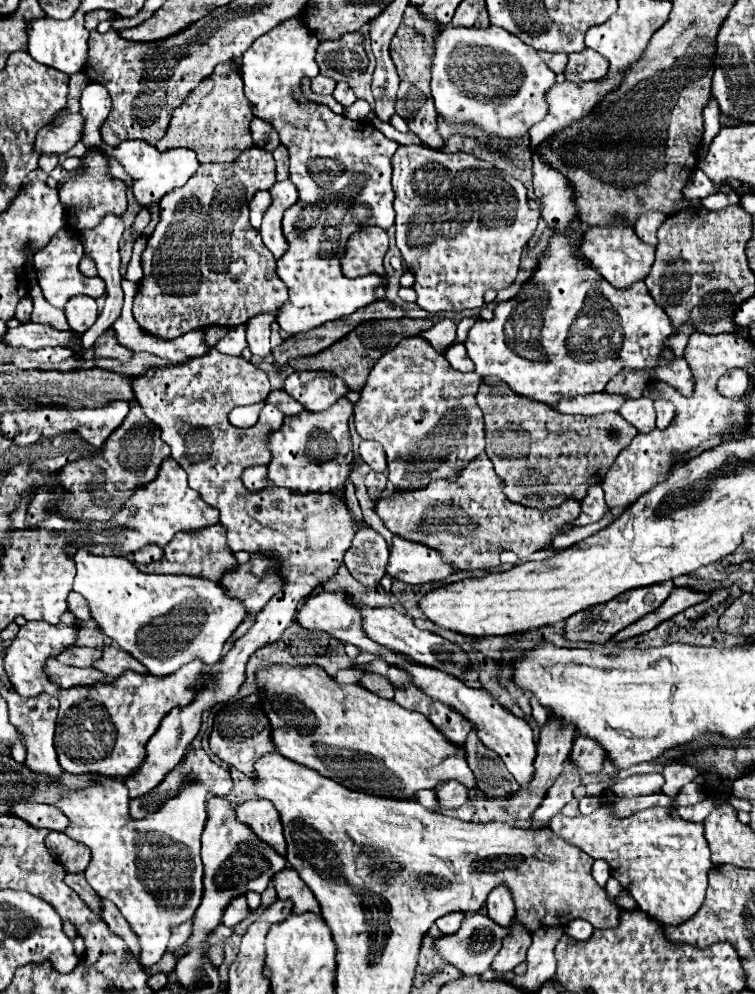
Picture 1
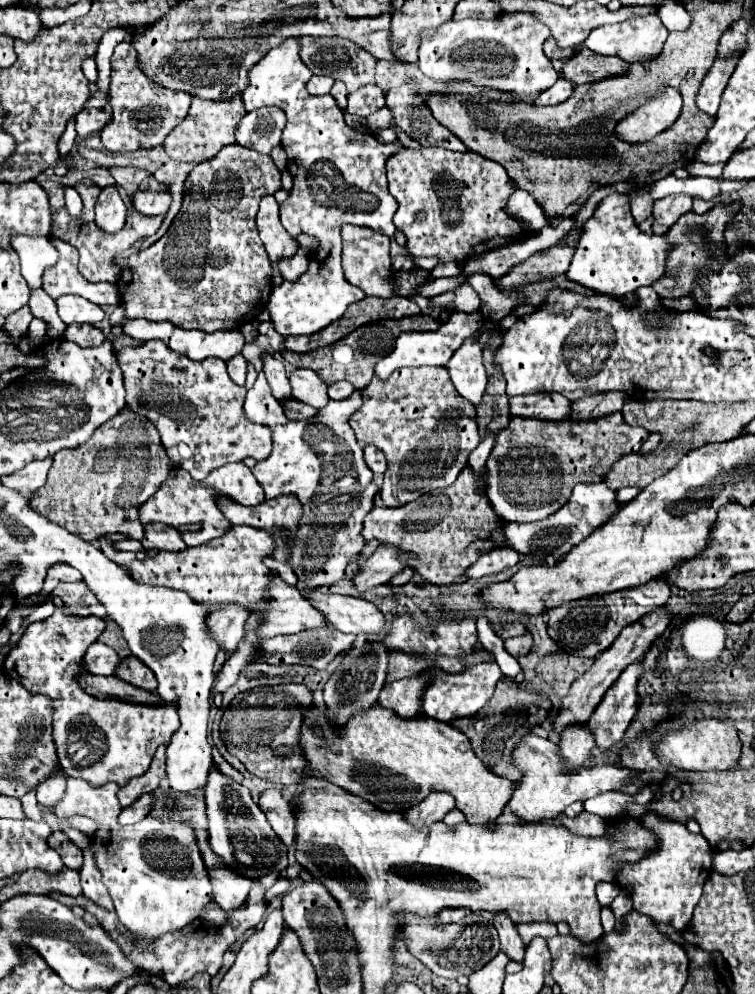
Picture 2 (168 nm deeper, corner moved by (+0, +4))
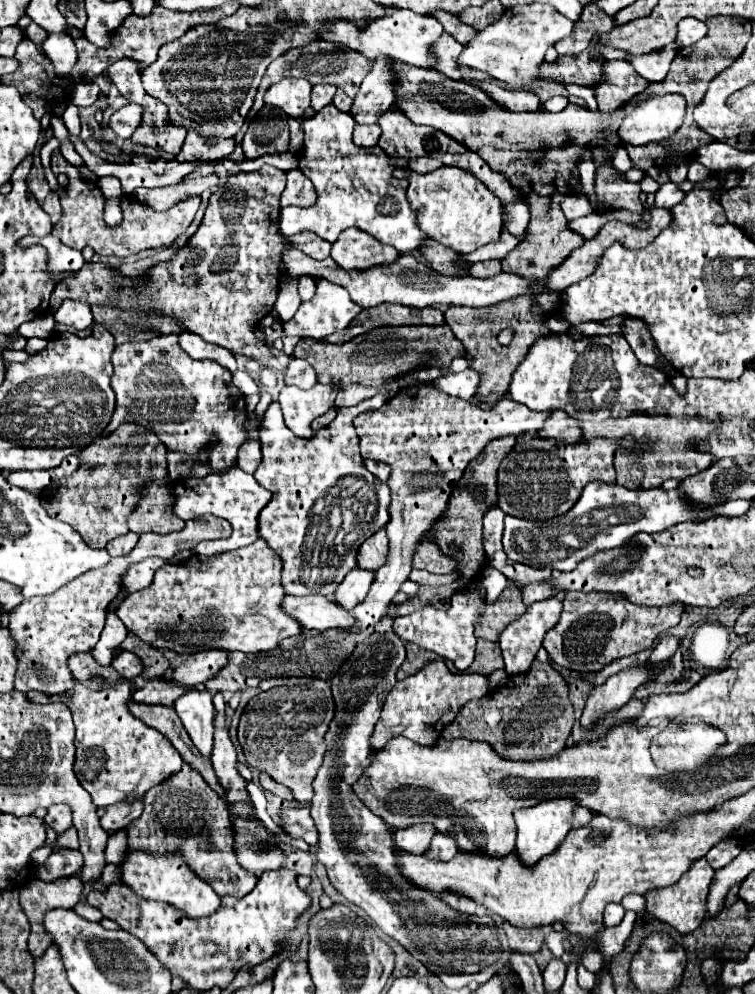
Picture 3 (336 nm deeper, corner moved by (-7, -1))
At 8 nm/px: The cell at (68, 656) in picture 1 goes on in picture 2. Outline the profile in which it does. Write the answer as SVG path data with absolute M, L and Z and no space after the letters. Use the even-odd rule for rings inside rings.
M94 642L88 646L88 650L80 662L80 668L84 668L86 672L92 672L92 674L110 676L110 674L114 674L118 660L120 658L112 648L108 648L102 642Z

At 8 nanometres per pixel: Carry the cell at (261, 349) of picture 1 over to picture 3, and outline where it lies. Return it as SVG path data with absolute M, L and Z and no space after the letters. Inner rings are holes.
M317 383L309 391L285 385L279 395L285 425L297 437L311 439L315 435L315 431L311 429L311 423L333 407L335 395L337 395L337 387L333 385L329 387L329 385Z

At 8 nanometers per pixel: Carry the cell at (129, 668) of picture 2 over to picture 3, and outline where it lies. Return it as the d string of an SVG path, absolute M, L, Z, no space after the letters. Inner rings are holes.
M149 679L143 689L137 689L133 695L135 703L147 703L147 705L167 705L171 707L175 699L183 695L183 687L175 685L167 679Z

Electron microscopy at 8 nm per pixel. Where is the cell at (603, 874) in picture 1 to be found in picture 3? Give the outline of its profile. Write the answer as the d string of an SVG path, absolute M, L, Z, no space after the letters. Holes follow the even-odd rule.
M609 903L605 907L605 913L603 913L603 923L605 927L615 927L623 921L623 915L625 915L625 909L619 905L619 903Z

